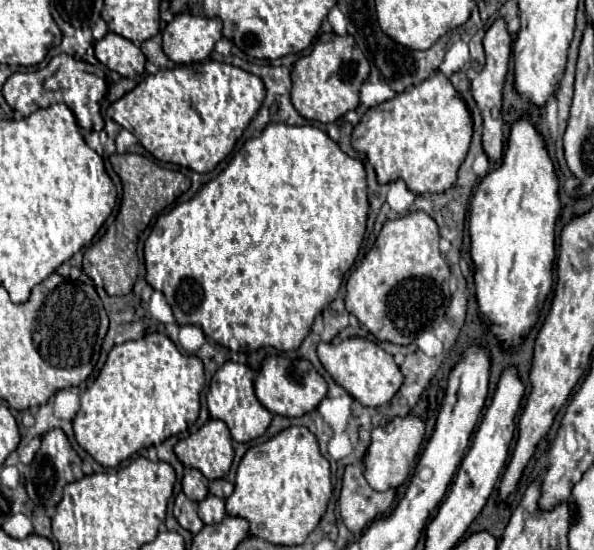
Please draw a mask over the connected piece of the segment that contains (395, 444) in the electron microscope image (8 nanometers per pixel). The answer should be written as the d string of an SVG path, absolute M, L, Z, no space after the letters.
M405 415L405 417L395 417L391 423L385 427L377 427L371 433L371 445L365 455L365 479L375 491L385 491L389 487L401 485L411 471L411 465L419 453L421 441L425 435L425 421L417 415Z

